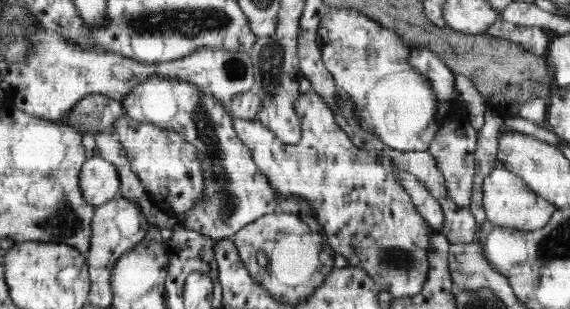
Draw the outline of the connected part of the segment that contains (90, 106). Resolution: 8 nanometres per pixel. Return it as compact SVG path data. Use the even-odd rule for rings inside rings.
M90 94L80 99L74 107L70 117L66 117L62 124L75 128L80 135L95 136L100 130L110 128L113 131L115 119L125 117L121 102L102 94Z

